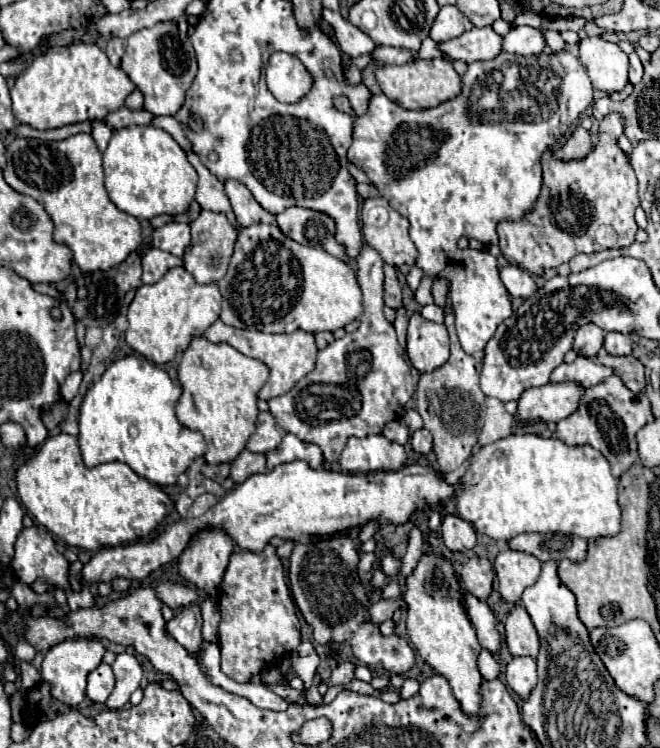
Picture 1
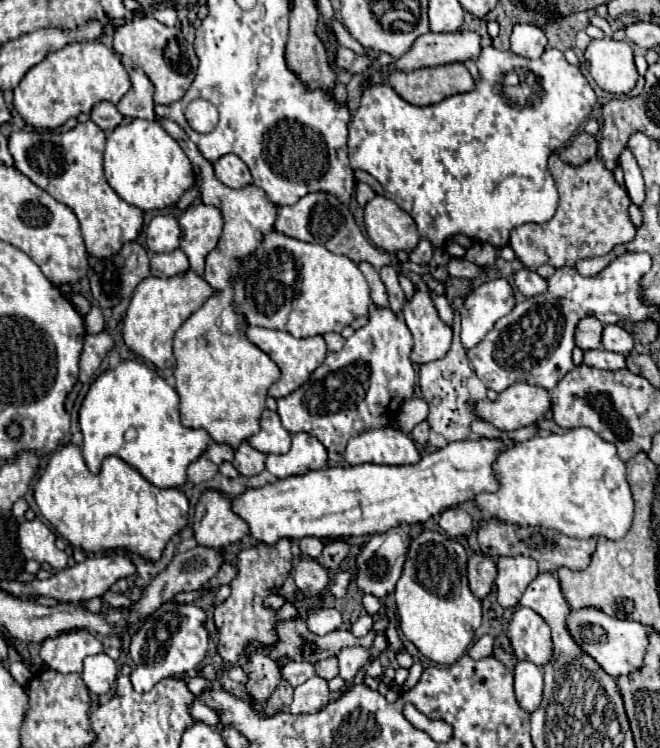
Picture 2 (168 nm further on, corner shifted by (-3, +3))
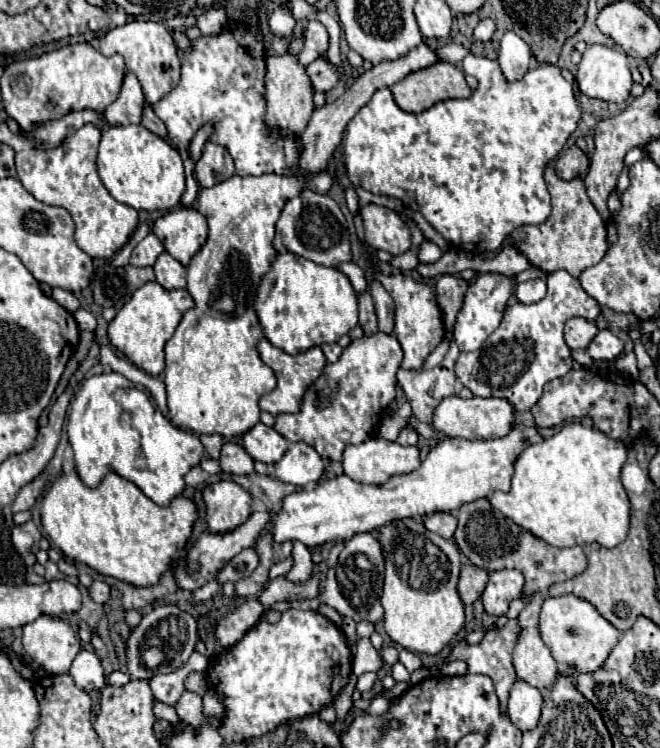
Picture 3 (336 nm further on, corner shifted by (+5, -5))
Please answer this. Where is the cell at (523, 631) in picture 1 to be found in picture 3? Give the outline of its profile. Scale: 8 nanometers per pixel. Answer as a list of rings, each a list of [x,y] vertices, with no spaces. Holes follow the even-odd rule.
[[[534,593],[526,609],[518,615],[520,633],[516,647],[512,651],[512,663],[516,667],[518,679],[534,685],[540,691],[548,691],[558,675],[558,665],[552,659],[548,647],[540,639],[538,631],[538,615],[542,607],[542,595]]]

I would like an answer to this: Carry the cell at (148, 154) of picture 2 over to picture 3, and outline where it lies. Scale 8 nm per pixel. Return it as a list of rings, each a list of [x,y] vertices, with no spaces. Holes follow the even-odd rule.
[[[142,125],[104,129],[96,165],[108,193],[138,211],[168,211],[180,203],[184,193],[184,165],[178,151]]]

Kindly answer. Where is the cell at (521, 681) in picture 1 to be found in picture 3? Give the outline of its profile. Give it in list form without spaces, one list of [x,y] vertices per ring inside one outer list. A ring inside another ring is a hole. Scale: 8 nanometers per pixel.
[[[516,679],[508,697],[510,721],[520,731],[534,729],[540,719],[540,707],[542,707],[542,693],[536,687],[524,683],[522,679]]]

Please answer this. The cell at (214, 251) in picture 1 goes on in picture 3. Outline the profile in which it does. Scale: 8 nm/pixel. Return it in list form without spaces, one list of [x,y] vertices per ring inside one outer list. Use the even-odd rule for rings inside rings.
[[[182,207],[162,215],[154,223],[154,235],[164,243],[166,251],[188,267],[188,259],[200,251],[208,239],[208,223],[194,207]]]

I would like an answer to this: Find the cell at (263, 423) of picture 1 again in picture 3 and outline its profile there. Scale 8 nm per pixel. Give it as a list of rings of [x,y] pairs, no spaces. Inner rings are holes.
[[[256,423],[242,437],[242,447],[254,461],[278,463],[288,451],[288,441],[276,429],[266,427],[264,423]]]

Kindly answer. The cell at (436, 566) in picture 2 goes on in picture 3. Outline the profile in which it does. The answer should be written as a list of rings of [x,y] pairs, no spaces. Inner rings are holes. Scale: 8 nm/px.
[[[420,517],[400,519],[378,529],[386,559],[384,575],[384,629],[392,641],[412,653],[438,655],[466,625],[458,595],[460,551],[452,541],[430,533]]]

